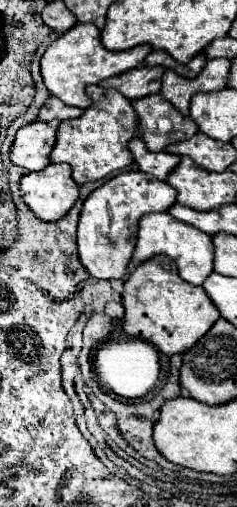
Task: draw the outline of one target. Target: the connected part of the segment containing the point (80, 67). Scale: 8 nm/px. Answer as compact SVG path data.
M76 23L72 29L62 33L56 41L52 41L46 47L46 51L40 59L40 73L42 73L46 89L54 97L62 99L66 105L86 109L86 107L90 107L90 99L84 93L86 85L96 85L102 79L120 75L128 69L142 65L150 51L152 51L150 45L138 45L138 47L132 47L130 51L118 51L118 53L108 51L100 43L100 29L94 23Z

